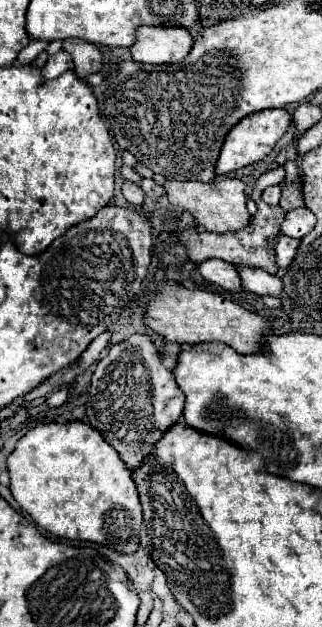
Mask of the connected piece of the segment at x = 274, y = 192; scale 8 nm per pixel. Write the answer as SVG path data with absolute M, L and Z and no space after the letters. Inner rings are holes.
M274 185L267 187L261 195L261 199L270 205L279 205L281 198L281 187Z

